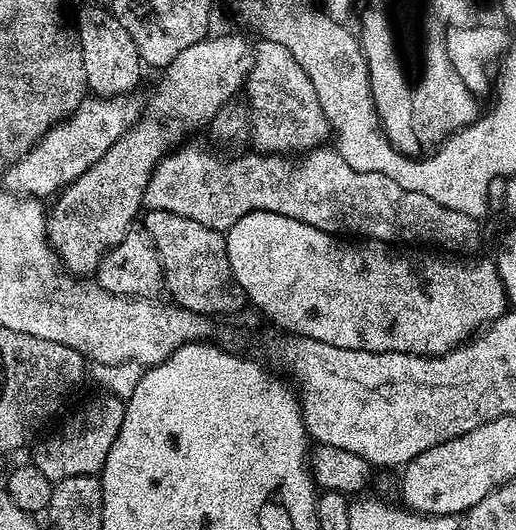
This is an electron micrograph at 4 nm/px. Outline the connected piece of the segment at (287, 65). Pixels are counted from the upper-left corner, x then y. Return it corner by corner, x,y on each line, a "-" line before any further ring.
266,39
260,42
254,50
251,70
245,82
245,101
251,115
249,137
252,142
255,140
254,148
268,155
302,155
308,149
322,146
326,142
323,140
332,136
331,124
325,119
325,111
321,111
321,99
317,99
317,91
313,91
309,75
303,70
301,63
297,63
297,59
293,59
293,55
289,55
289,51
281,47
281,43

